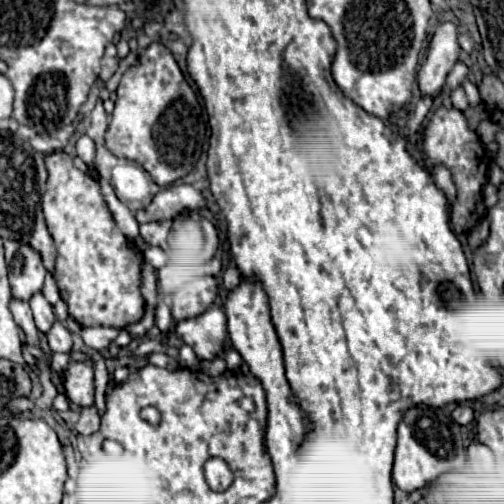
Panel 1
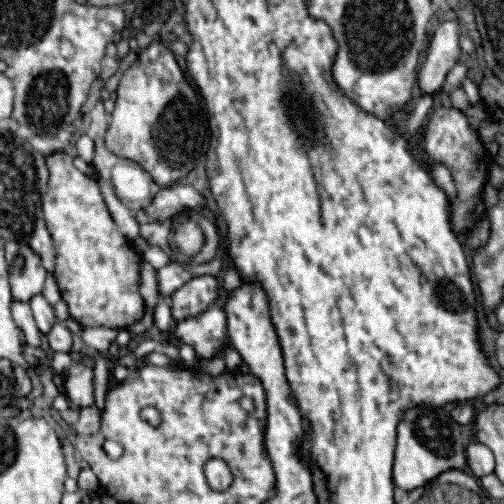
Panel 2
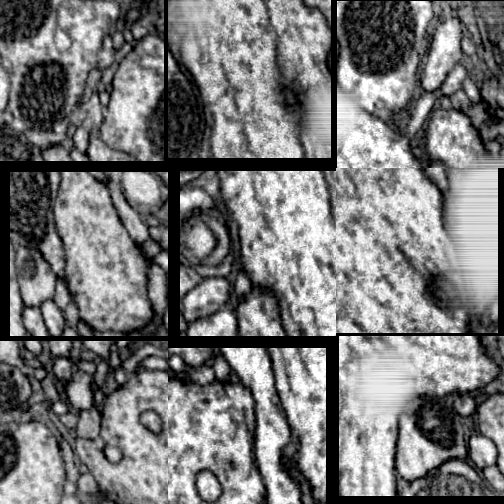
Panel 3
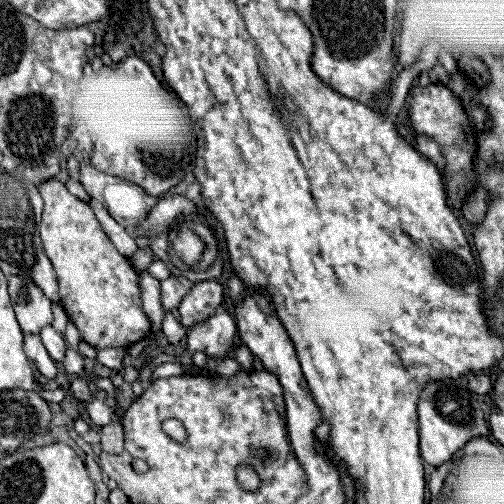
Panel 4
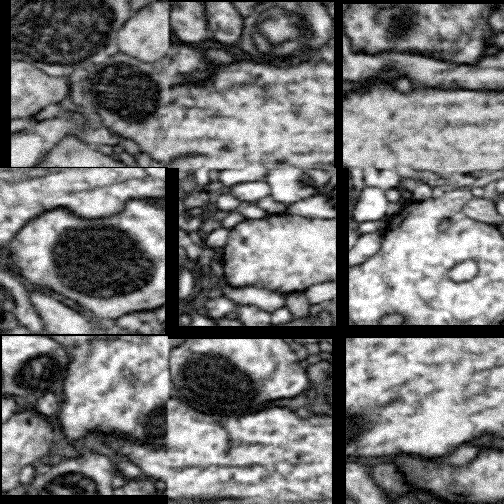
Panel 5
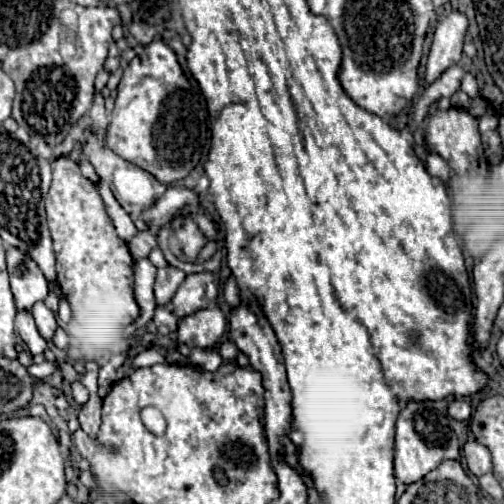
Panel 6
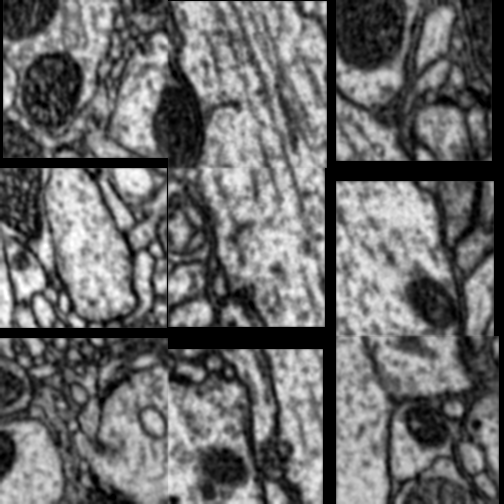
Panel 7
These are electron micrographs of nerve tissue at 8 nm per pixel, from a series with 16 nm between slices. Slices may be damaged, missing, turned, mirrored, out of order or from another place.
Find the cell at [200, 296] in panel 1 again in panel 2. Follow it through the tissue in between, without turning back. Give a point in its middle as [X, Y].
[197, 296]

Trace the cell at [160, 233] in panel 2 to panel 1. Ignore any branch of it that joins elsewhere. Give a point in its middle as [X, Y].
[154, 234]

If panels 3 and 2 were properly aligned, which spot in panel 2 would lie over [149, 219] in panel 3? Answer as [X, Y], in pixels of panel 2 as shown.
[139, 216]

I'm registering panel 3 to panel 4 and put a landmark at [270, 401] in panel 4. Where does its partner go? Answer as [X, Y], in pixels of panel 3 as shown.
[241, 413]

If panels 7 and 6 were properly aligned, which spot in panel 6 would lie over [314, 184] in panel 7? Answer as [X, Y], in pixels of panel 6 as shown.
[325, 194]

